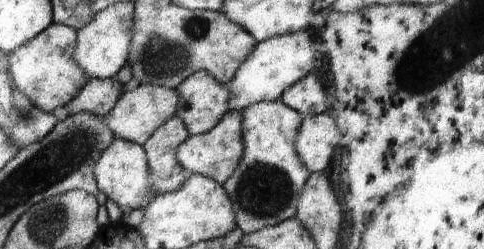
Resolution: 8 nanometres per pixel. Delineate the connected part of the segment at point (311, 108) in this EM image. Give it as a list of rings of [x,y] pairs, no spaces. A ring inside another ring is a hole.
[[[315,76],[301,79],[293,88],[284,92],[281,100],[297,112],[307,115],[318,115],[327,110],[327,92],[323,92]]]

